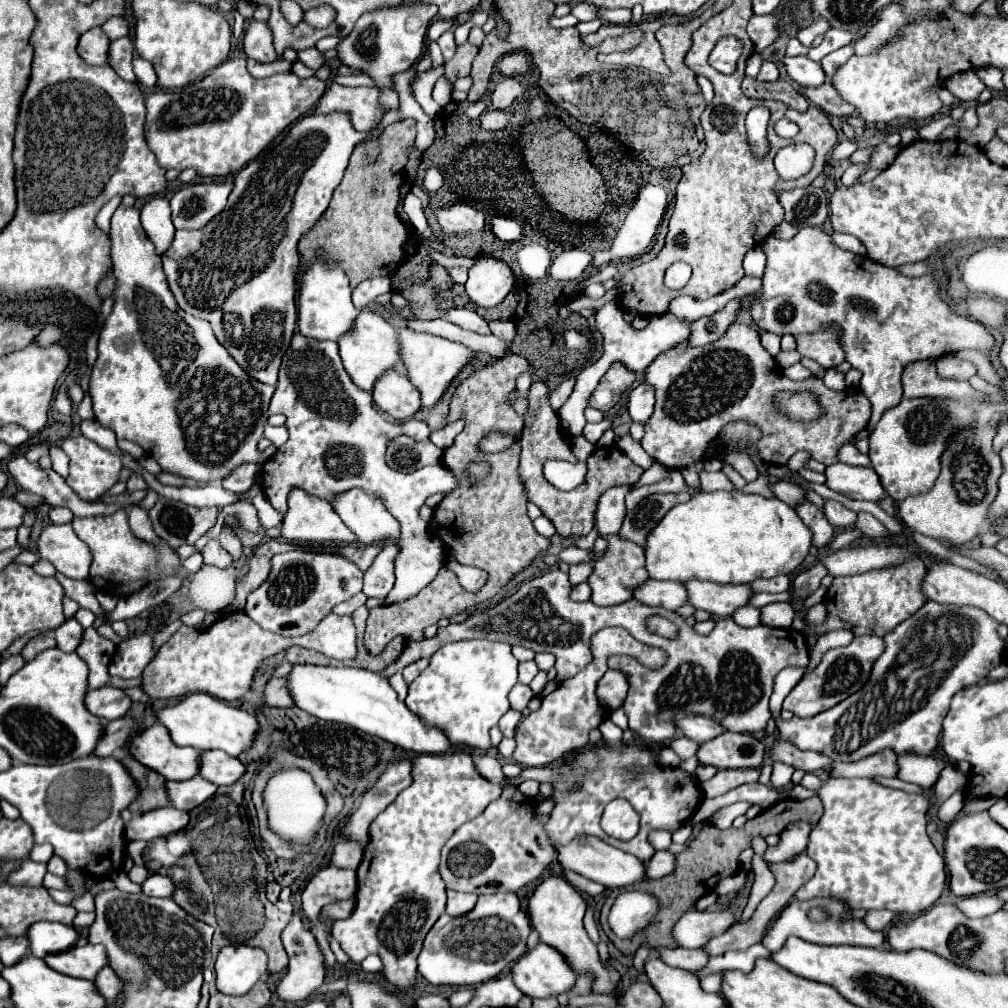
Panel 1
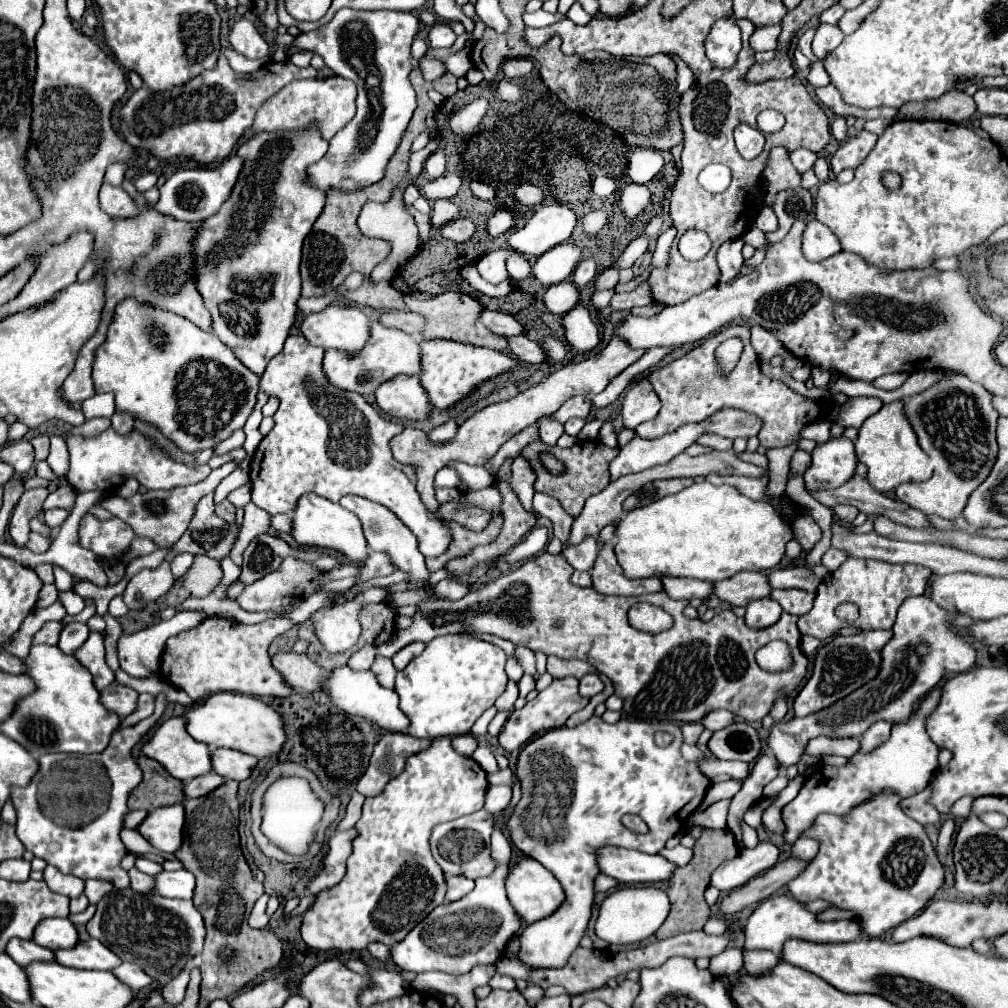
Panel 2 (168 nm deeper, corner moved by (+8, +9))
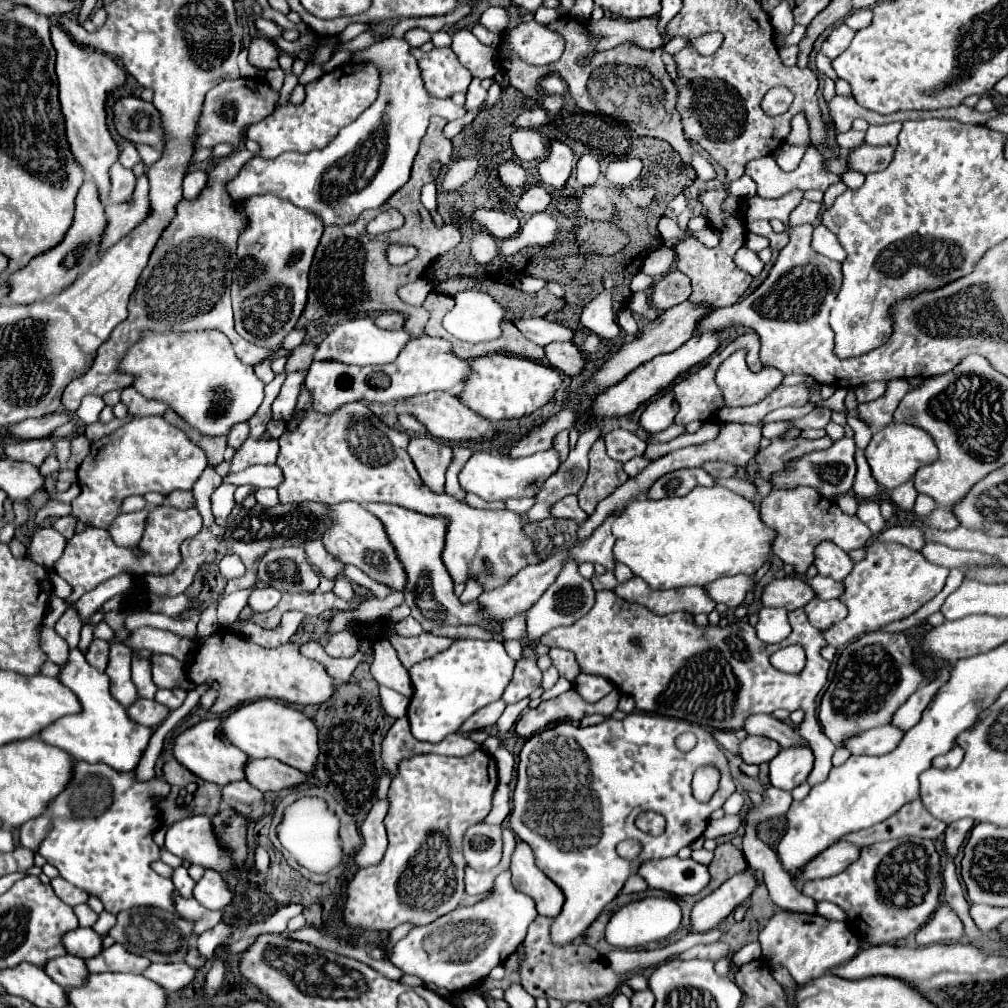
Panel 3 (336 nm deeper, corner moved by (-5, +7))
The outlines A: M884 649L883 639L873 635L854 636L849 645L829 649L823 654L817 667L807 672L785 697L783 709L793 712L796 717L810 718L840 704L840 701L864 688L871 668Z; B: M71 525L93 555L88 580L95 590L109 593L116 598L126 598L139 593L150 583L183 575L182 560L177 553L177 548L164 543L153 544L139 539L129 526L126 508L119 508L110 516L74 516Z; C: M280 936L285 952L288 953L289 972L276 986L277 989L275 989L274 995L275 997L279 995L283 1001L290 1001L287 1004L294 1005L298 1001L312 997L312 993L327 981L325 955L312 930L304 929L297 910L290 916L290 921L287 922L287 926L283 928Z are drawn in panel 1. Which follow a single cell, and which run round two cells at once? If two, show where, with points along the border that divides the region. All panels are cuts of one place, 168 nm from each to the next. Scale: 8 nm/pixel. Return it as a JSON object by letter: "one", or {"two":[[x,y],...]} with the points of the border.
{"A":"one","B":"one","C":"one"}

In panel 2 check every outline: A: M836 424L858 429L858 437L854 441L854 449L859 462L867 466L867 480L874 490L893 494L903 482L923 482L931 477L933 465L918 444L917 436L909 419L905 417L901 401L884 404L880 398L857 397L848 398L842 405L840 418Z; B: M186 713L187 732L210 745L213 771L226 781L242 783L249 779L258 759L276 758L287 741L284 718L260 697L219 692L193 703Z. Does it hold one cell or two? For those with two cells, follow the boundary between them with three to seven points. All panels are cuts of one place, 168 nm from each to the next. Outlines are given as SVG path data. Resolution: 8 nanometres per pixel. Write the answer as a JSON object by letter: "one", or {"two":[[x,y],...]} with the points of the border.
{"A":{"two":[[884,405],[870,415],[857,428]]},"B":{"two":[[211,750],[214,747],[227,747],[255,755],[258,758]]}}

